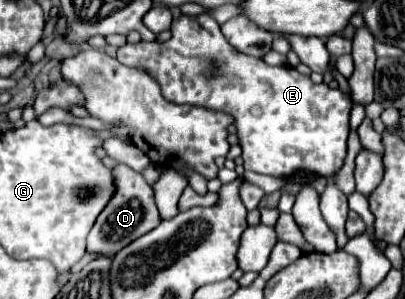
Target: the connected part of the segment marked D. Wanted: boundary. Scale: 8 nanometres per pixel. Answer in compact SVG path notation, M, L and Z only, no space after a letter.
M152 162L143 171L143 176L135 170L131 170L127 164L119 164L117 168L113 168L117 192L111 198L111 202L105 206L105 210L99 214L95 226L91 228L91 232L87 236L87 252L113 258L121 248L125 248L139 236L147 234L161 222L159 210L155 206L155 194L153 194L153 188L149 186L158 180L161 173L162 168Z

